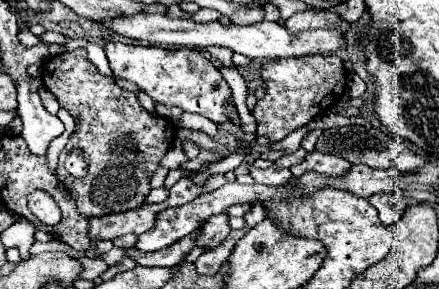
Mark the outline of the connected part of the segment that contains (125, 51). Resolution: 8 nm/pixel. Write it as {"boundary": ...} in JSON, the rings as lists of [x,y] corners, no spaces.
{"boundary":[[[108,42],[104,46],[110,68],[116,76],[126,78],[140,86],[154,102],[180,106],[184,112],[196,112],[210,118],[216,124],[230,120],[226,102],[232,98],[232,90],[222,78],[220,70],[212,62],[192,48],[158,48],[158,46],[132,46],[120,42]]]}

